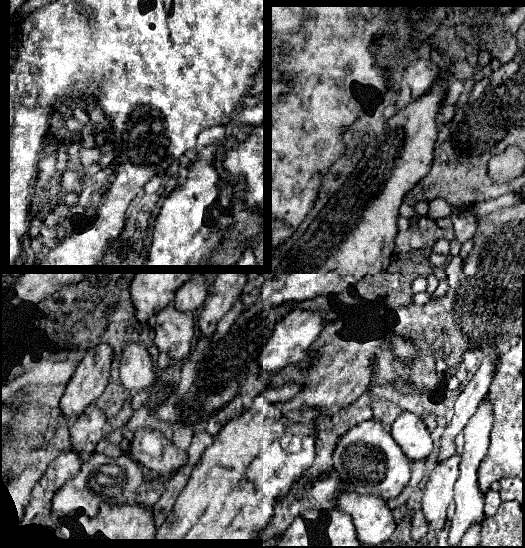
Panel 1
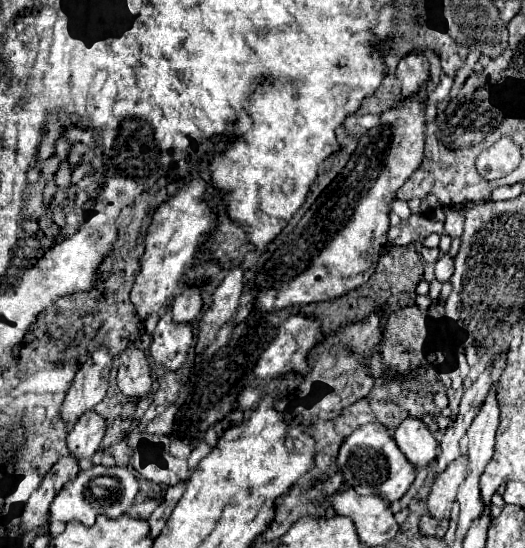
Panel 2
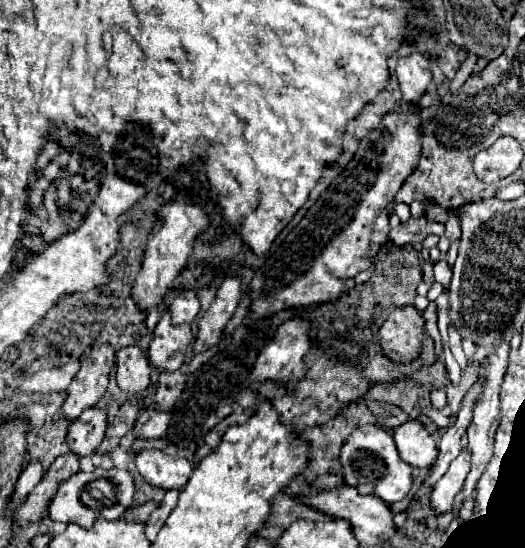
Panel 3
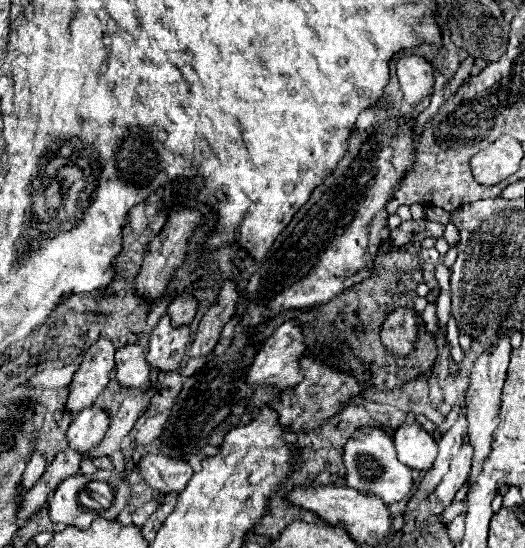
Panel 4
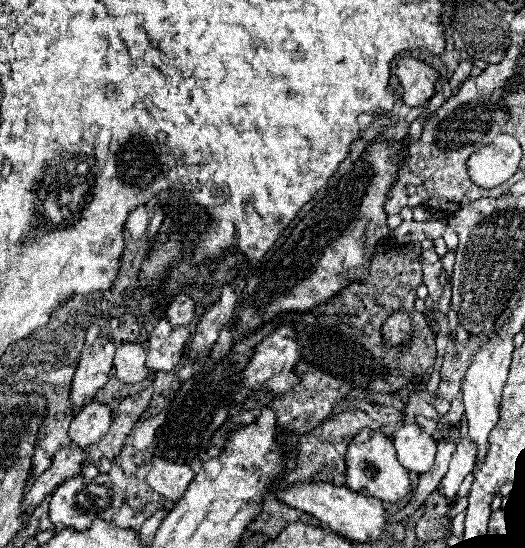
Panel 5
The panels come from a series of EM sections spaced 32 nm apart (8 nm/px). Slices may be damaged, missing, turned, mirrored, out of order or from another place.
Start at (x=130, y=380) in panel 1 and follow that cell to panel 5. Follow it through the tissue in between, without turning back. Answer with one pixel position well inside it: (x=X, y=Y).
(x=130, y=366)

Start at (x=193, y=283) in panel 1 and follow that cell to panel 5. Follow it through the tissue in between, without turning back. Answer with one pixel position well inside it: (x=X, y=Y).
(x=179, y=312)

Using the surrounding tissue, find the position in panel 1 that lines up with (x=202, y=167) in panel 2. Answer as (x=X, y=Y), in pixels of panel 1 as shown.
(x=212, y=157)

